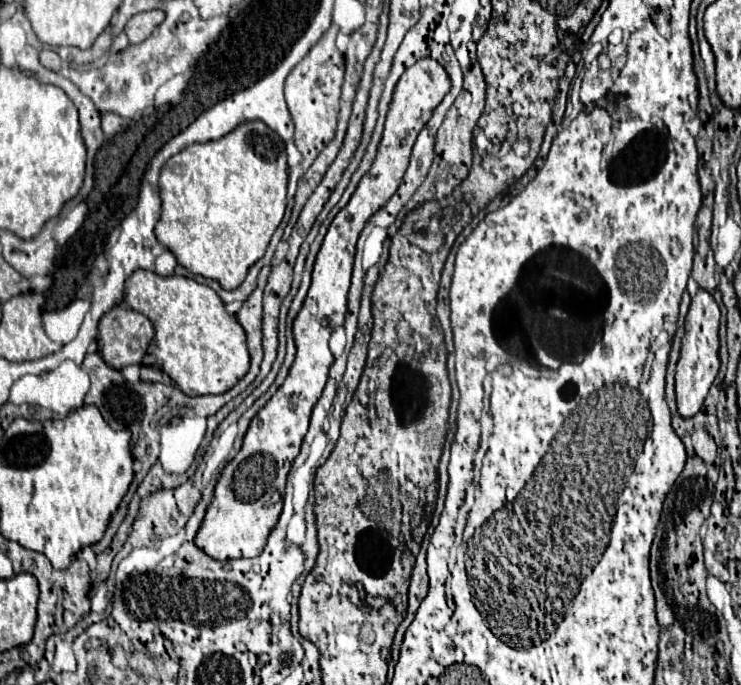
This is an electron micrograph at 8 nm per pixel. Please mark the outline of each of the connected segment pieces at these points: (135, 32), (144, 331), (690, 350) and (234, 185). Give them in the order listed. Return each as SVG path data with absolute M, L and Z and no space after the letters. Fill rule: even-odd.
M161 9L143 11L143 13L137 13L135 17L131 17L123 31L125 31L125 35L129 37L131 43L141 43L151 35L151 31L157 25L163 23L163 19L165 19L165 11L161 11Z
M125 305L113 307L99 321L99 353L103 361L113 369L123 369L141 363L147 355L153 337L153 323L143 313L127 309ZM133 337L141 341L141 347L137 351L129 347Z
M699 289L691 297L691 305L685 317L685 335L681 345L681 357L675 373L675 393L677 393L677 409L681 417L693 417L701 407L713 385L719 371L719 321L721 311L713 295L705 289Z
M261 121L243 123L217 141L189 145L185 151L171 157L167 167L161 171L159 185L163 213L155 225L157 241L165 245L191 273L215 279L223 289L237 289L243 283L243 277L247 277L247 269L265 255L271 235L283 219L287 181L285 143Z

